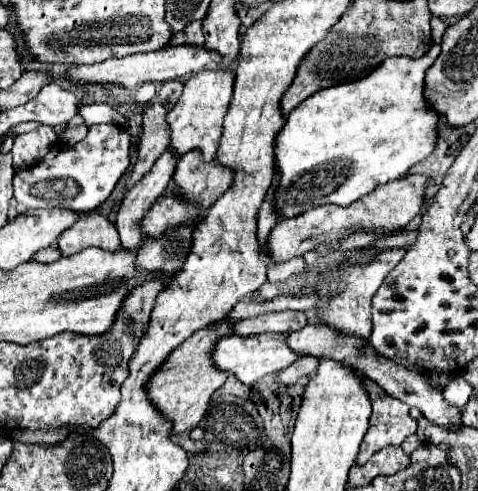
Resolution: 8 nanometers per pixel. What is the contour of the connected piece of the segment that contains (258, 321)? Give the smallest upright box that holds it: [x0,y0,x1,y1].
[232,311,308,337]

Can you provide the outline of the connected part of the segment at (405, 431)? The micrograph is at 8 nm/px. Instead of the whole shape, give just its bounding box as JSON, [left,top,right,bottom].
[356,377,416,465]

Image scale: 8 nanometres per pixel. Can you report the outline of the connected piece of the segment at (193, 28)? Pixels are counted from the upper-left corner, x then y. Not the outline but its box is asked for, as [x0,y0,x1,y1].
[170,23,205,46]

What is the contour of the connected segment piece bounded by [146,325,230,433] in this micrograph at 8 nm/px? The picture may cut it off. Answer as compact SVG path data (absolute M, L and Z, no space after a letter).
M220 325L216 331L214 329L196 331L190 339L186 339L186 343L176 347L168 355L168 359L158 367L158 371L154 371L146 381L148 399L154 403L158 411L162 411L166 419L172 421L174 429L172 433L184 433L194 429L198 421L206 415L212 393L226 381L228 375L218 371L210 359L210 347L214 343L214 337L220 339L222 335L230 335L230 325Z

